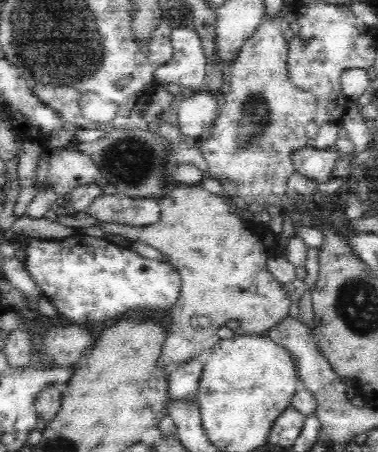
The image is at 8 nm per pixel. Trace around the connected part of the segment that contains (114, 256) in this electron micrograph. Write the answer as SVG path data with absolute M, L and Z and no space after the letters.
M77 232L76 235L57 240L32 238L26 249L25 270L38 283L42 295L56 307L61 317L89 331L105 329L129 313L171 313L180 296L182 279L174 266L142 257L131 248L116 245L106 237L98 238Z

